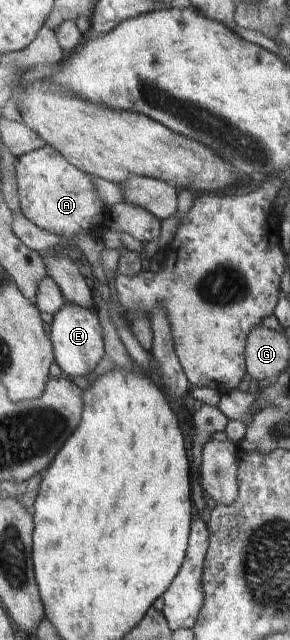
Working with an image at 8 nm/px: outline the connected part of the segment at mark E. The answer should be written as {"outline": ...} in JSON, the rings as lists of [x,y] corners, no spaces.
{"outline":[[[67,302],[59,310],[59,314],[55,314],[51,326],[50,336],[56,355],[56,364],[62,374],[69,379],[76,376],[83,377],[85,374],[93,372],[107,356],[103,326],[97,316],[96,307],[83,308],[73,302]]]}

